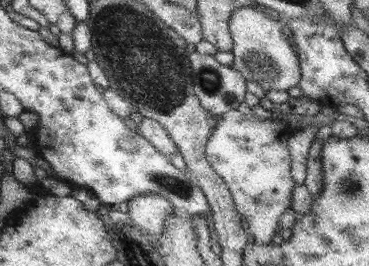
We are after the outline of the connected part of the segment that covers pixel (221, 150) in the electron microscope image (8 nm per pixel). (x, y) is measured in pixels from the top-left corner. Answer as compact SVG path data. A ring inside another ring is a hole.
M238 109L225 111L217 121L207 145L207 158L213 169L227 182L236 208L246 218L249 233L256 245L269 245L279 229L279 217L291 207L291 155L289 138L294 133L289 126L279 135L279 123L244 114Z

